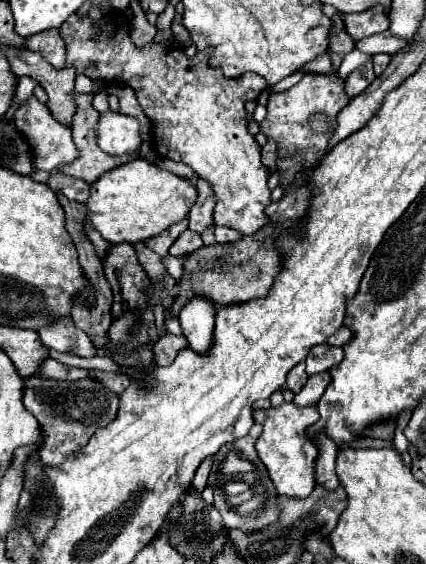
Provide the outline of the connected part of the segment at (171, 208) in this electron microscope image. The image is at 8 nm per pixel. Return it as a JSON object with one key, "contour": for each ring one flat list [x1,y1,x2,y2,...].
{"contour":[[137,158,113,170,107,170,91,184,89,198,85,202,85,220,111,244,135,244,157,236,171,224,187,218,195,202,197,188,189,180,161,170,153,162]]}

